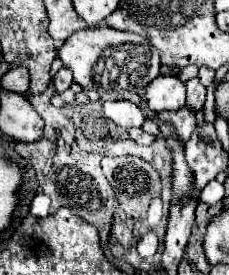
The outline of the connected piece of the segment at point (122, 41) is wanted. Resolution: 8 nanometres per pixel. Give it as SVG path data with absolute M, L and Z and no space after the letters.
M108 26L84 28L74 32L58 50L58 58L64 62L68 70L74 74L74 82L78 82L84 90L96 90L100 100L134 100L142 98L142 92L150 80L154 80L160 72L160 56L158 50L142 36L132 32L120 32Z

